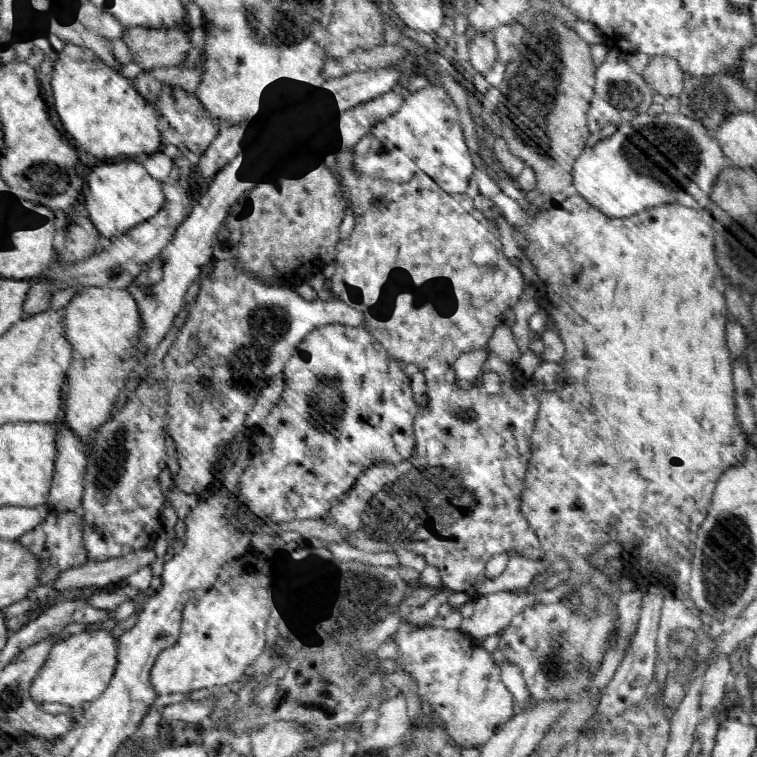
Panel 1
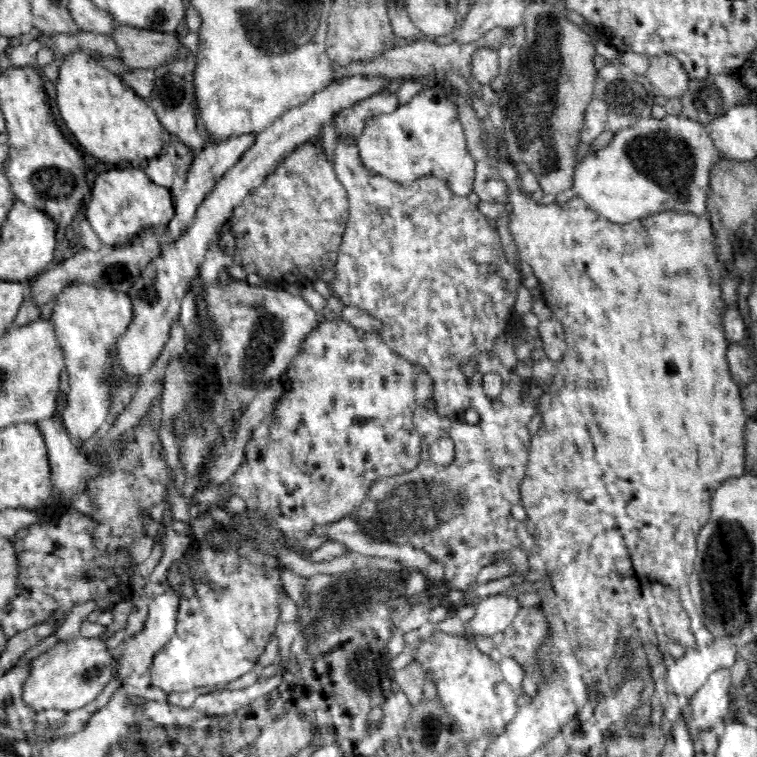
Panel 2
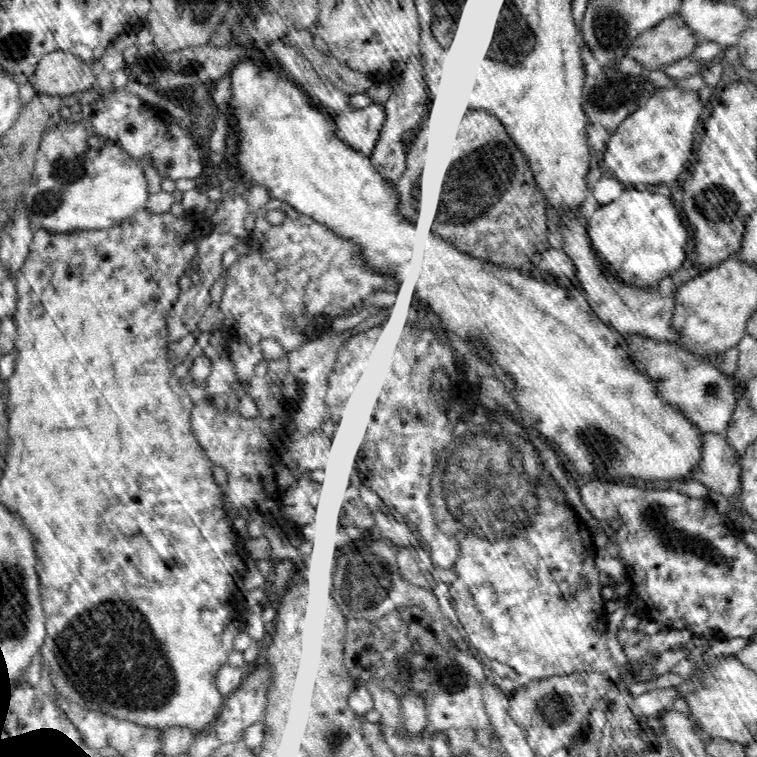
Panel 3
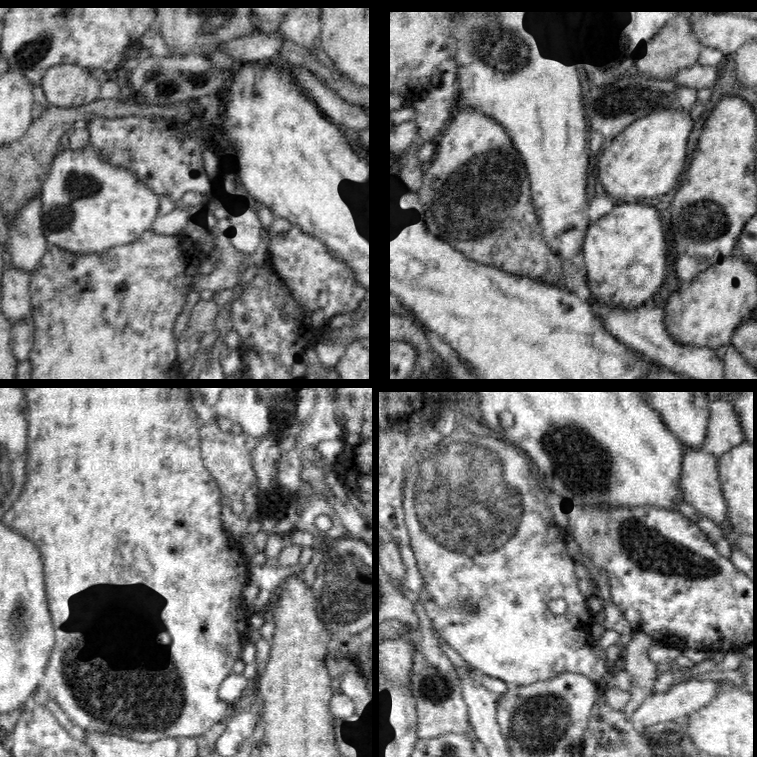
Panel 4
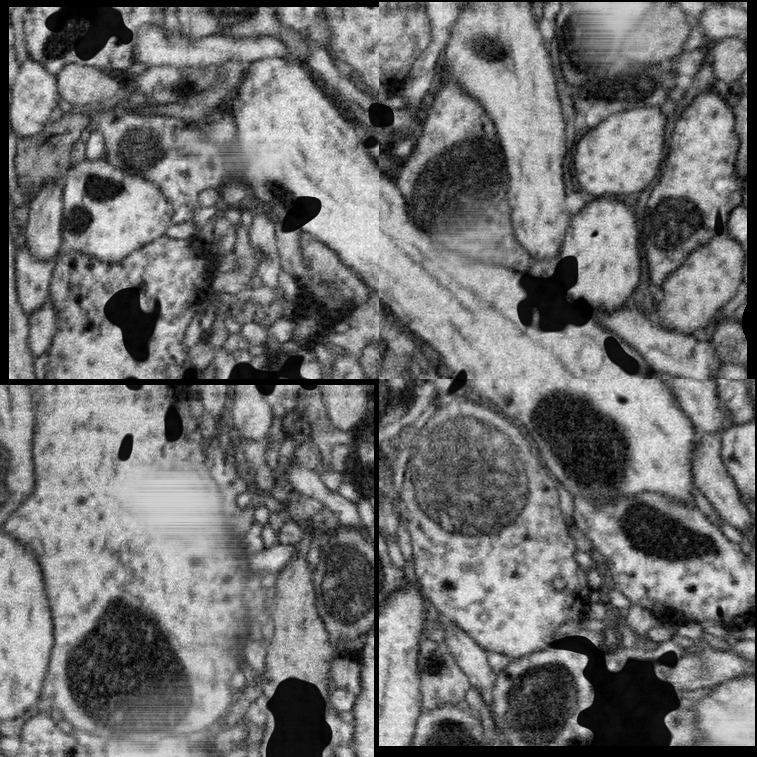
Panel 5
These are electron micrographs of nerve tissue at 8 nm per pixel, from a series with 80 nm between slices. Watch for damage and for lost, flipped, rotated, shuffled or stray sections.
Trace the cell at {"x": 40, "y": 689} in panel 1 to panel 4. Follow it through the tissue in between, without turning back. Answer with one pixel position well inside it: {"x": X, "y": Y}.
{"x": 733, "y": 728}

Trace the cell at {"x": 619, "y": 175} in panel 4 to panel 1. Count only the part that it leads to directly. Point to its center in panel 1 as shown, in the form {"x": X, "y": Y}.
{"x": 101, "y": 111}

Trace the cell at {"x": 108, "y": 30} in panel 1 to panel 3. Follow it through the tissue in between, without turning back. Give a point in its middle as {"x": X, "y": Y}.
{"x": 724, "y": 23}

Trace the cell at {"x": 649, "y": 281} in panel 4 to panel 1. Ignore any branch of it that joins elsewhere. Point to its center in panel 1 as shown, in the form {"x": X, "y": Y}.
{"x": 120, "y": 196}

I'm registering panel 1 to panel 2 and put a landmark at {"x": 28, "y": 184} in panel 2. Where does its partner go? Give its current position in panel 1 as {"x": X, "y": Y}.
{"x": 28, "y": 184}

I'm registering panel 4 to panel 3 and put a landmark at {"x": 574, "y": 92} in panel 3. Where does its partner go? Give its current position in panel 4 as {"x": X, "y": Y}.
{"x": 572, "y": 101}

